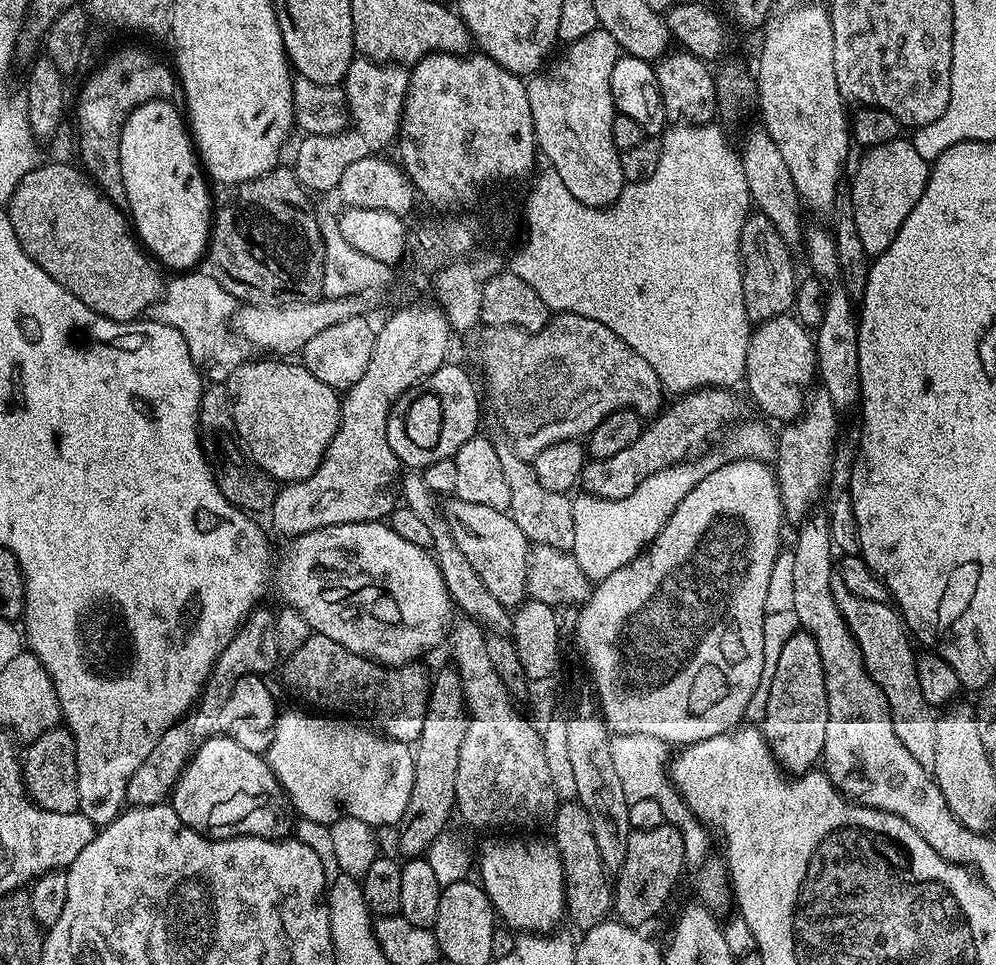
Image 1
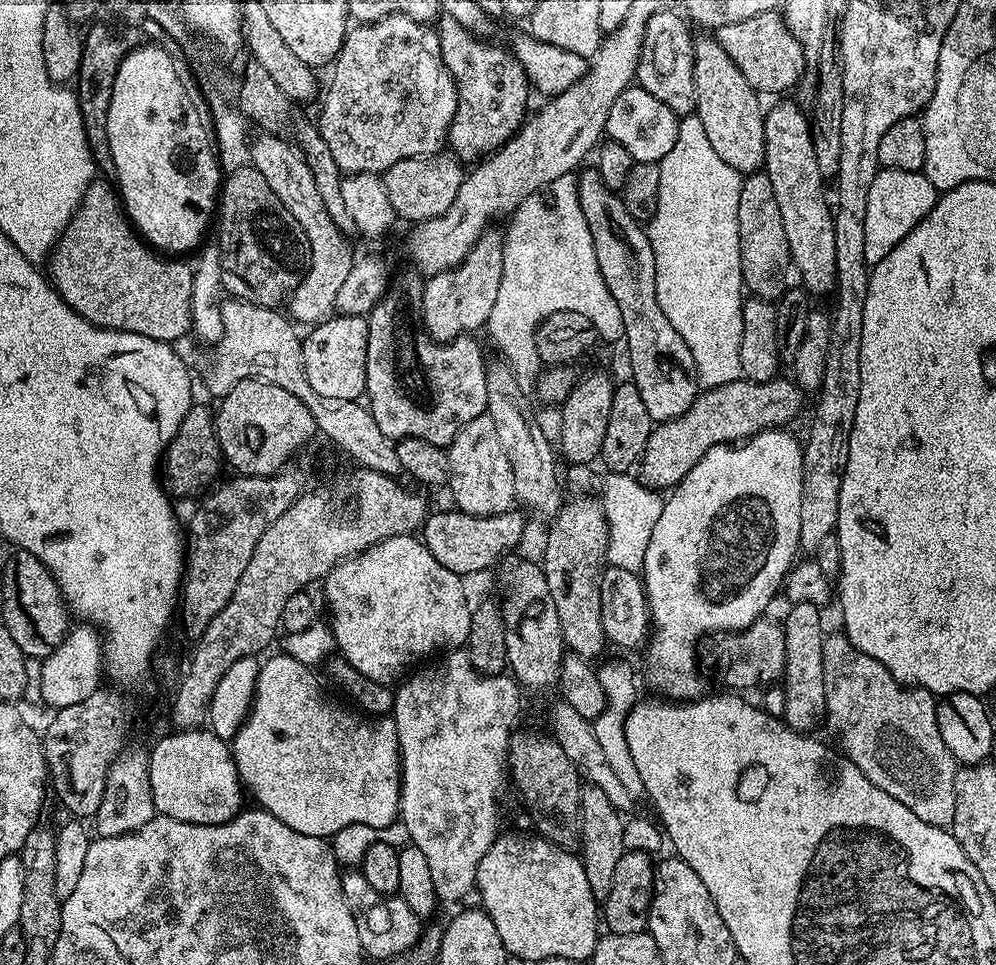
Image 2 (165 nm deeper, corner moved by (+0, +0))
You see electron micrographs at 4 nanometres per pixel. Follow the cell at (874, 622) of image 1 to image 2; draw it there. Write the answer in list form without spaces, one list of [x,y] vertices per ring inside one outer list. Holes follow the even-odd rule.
[[[843,634],[825,635],[822,666],[826,682],[826,724],[840,739],[839,751],[854,762],[854,766],[858,766],[858,770],[862,770],[874,786],[886,790],[890,798],[898,798],[898,802],[918,814],[922,822],[948,828],[954,818],[954,782],[958,765],[950,750],[946,750],[946,742],[942,742],[942,734],[938,732],[937,697],[925,688],[906,690],[905,685],[892,677],[886,666],[882,666],[882,662],[860,652]]]

